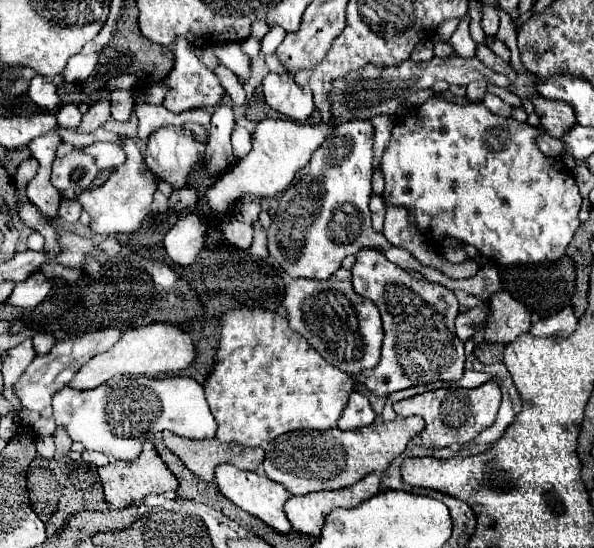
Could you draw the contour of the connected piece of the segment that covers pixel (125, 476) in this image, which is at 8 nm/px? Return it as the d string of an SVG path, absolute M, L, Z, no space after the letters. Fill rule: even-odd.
M144 441L142 453L140 453L138 459L134 459L134 461L114 461L106 467L100 467L98 473L100 473L102 485L104 485L106 501L112 507L118 507L118 509L126 509L130 505L142 505L146 495L160 495L160 493L178 489L176 477L170 473L166 463L158 457L152 441Z

